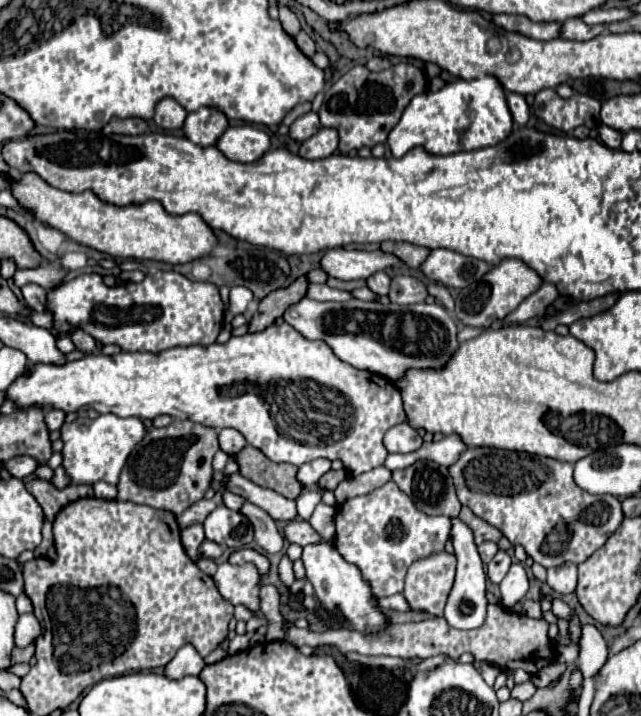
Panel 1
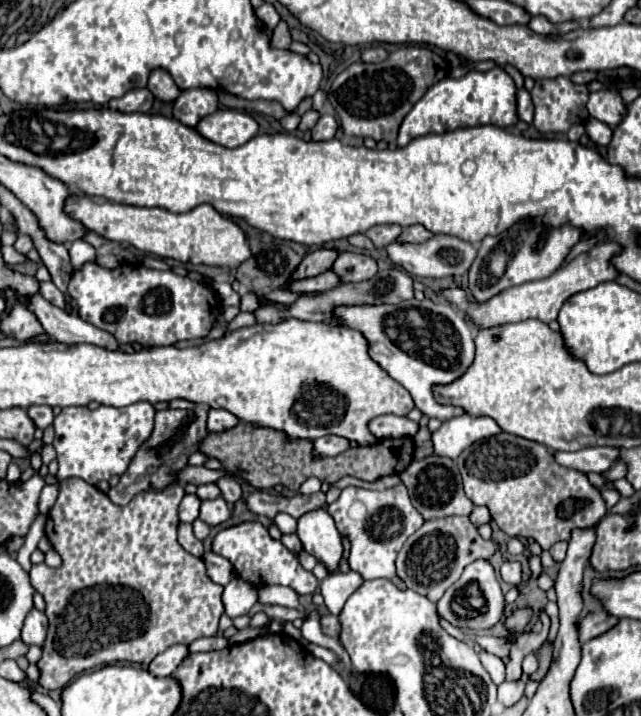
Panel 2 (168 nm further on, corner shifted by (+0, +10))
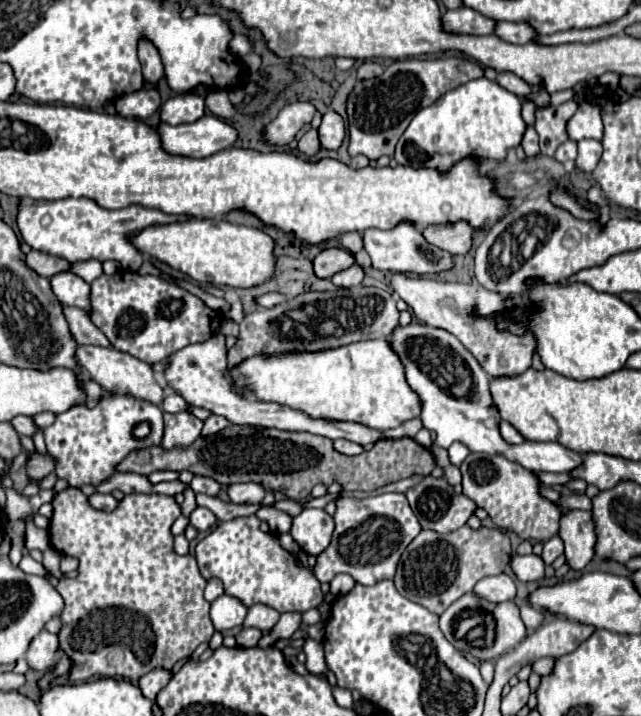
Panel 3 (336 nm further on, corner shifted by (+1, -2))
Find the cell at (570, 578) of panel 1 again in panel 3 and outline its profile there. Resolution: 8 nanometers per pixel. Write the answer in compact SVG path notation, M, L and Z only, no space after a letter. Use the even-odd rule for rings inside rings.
M552 536L550 540L544 542L542 560L544 560L546 564L552 564L552 562L562 554L562 552L564 552L564 544L562 544L562 540L560 540L558 536Z

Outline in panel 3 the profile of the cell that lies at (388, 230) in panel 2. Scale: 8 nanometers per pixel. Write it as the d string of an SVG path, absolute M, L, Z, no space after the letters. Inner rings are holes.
M346 232L340 236L340 242L346 250L350 250L352 254L356 254L358 250L362 250L362 238L358 232Z

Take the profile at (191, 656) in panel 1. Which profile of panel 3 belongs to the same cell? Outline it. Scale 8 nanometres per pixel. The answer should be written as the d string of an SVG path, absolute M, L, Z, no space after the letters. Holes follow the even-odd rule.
M152 670L152 672L148 672L146 676L140 678L138 688L142 690L142 694L146 698L154 700L156 694L170 682L170 678L172 678L172 672L168 672L168 670Z

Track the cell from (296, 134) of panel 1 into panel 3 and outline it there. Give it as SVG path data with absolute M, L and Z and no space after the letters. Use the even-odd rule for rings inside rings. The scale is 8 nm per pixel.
M308 130L300 140L298 140L298 150L302 154L306 154L308 158L316 156L322 150L322 144L318 140L318 132L316 130Z

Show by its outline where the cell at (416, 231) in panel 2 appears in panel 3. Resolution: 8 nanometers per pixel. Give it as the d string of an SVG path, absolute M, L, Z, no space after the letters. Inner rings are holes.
M464 220L446 222L446 224L428 226L424 230L424 236L430 244L434 244L450 254L466 254L472 248L474 228Z

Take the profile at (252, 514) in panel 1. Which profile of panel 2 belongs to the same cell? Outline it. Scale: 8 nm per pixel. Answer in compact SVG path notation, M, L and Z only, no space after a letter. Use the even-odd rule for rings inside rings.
M233 478L219 480L217 486L221 488L221 494L227 500L227 504L237 504L239 500L243 500L243 488L239 486L237 480L233 480Z

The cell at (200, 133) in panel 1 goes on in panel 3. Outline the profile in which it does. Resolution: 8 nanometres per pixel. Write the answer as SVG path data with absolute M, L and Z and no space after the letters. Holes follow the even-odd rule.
M176 94L170 100L164 102L160 110L160 118L166 124L186 124L186 122L196 122L198 118L204 116L204 98L196 94Z

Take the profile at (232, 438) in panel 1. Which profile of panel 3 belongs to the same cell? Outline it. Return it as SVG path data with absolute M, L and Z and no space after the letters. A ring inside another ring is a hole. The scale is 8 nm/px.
M210 416L206 422L204 422L204 428L202 428L202 436L212 436L214 432L220 432L222 428L226 428L226 424L230 424L226 418L222 416Z

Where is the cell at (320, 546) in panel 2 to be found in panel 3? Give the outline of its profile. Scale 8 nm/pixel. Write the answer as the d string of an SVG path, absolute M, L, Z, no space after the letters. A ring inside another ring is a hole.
M304 508L300 514L292 518L290 534L308 554L318 556L318 552L322 552L322 548L330 544L332 532L334 520L320 508Z

